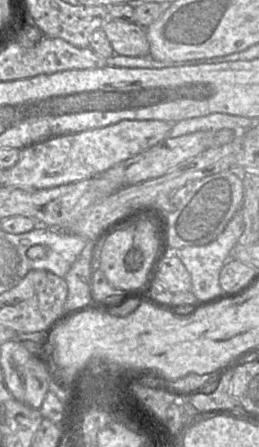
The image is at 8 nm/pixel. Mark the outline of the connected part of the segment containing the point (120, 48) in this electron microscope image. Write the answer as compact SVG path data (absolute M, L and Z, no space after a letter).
M108 19L102 26L116 55L141 57L148 56L150 45L146 28L136 23Z

